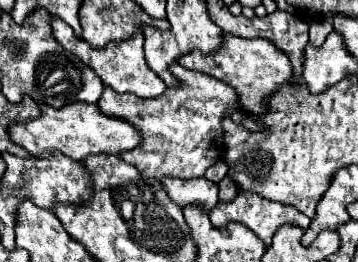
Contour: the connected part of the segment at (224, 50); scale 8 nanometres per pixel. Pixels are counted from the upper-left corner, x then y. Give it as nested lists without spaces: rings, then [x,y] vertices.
[[[223,34],[223,44],[221,44],[219,52],[213,52],[213,54],[191,52],[187,56],[181,56],[177,62],[183,68],[199,70],[199,72],[213,76],[213,78],[229,84],[231,88],[235,88],[239,108],[253,112],[253,114],[267,112],[267,102],[269,102],[271,94],[277,92],[285,82],[293,80],[293,76],[291,76],[293,72],[291,72],[291,64],[289,64],[287,54],[281,52],[275,44],[271,44],[265,38],[247,40],[247,38]]]

